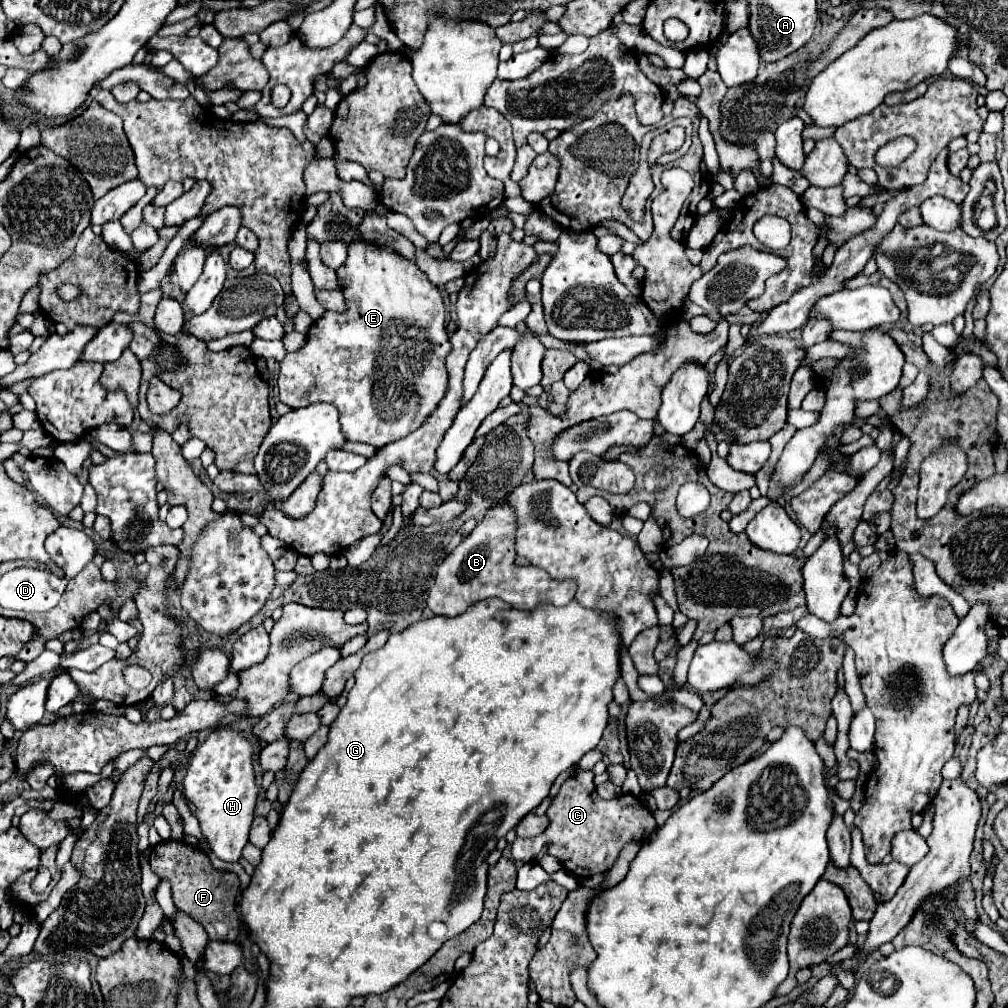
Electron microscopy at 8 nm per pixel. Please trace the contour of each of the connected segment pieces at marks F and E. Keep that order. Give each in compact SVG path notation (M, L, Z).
M162 841L154 845L150 853L150 865L158 877L172 883L174 905L198 921L210 939L214 941L236 941L240 921L236 913L236 893L240 891L240 879L236 873L218 871L212 867L210 859L198 847L182 841Z
M360 239L348 243L348 257L336 269L336 275L348 309L344 313L324 313L322 319L312 323L306 345L282 359L278 375L280 401L292 409L318 401L332 403L340 413L340 427L348 441L384 447L416 431L448 391L446 357L452 345L444 325L444 299L414 261L400 257L390 247Z

